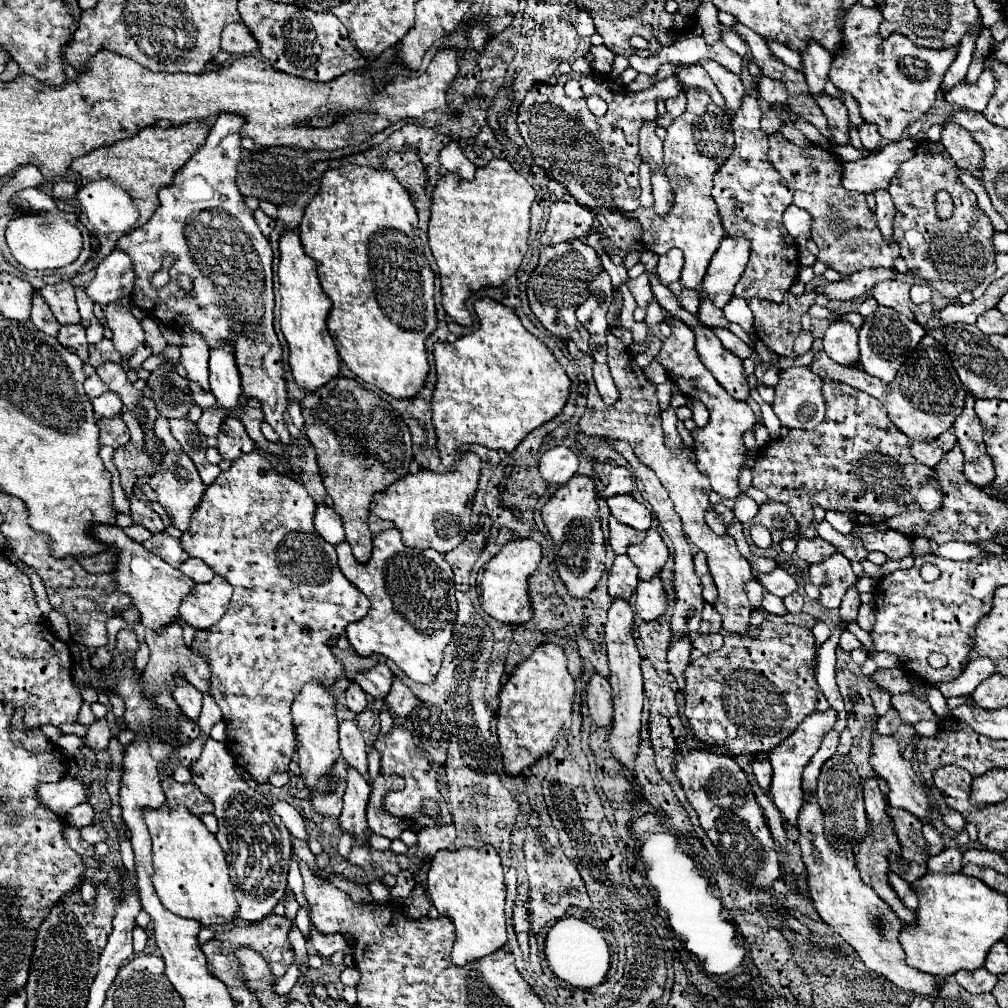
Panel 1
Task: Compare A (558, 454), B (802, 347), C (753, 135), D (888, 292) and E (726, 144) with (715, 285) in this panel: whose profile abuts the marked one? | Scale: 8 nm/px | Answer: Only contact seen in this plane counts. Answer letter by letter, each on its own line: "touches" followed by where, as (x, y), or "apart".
A: apart
B: apart
C: touches (748, 257)
D: apart
E: touches (705, 274)

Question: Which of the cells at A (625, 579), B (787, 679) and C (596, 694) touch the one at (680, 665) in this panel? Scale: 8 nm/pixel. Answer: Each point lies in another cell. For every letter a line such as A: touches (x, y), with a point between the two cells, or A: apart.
A: apart
B: touches (684, 675)
C: apart

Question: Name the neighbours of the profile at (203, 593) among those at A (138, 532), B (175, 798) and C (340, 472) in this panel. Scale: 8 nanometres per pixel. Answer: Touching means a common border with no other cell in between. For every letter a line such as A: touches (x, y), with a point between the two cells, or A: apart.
A: apart
B: apart
C: apart

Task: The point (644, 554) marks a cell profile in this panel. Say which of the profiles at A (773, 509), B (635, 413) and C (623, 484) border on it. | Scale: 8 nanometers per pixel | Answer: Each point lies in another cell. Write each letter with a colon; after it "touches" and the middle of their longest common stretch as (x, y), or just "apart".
A: apart
B: apart
C: apart

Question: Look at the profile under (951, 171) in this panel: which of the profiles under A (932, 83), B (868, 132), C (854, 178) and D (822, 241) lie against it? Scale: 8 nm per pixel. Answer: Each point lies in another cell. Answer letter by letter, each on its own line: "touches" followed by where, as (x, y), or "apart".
A: apart
B: apart
C: touches (901, 164)
D: touches (898, 247)

